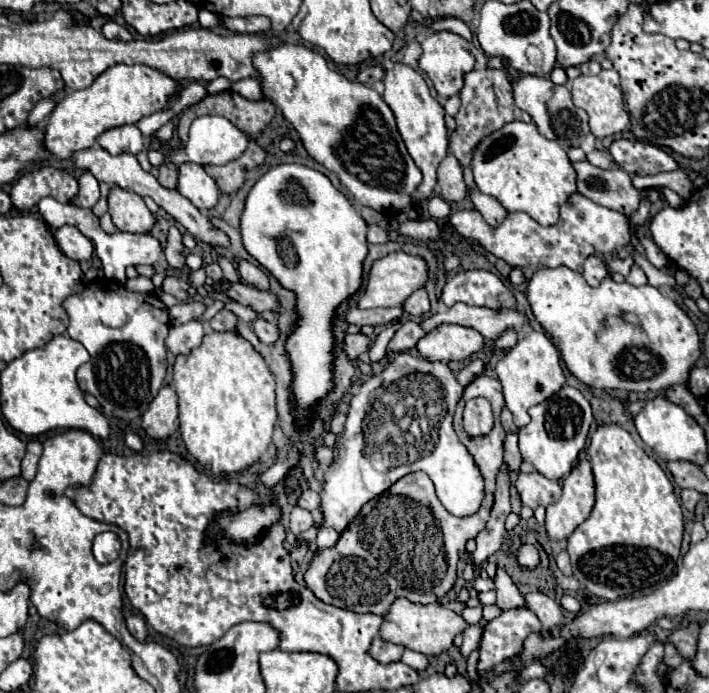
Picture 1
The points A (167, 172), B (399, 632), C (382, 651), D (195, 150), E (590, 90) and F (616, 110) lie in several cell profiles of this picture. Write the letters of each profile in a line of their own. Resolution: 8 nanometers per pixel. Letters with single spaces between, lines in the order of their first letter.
A
B
C
D
E F

